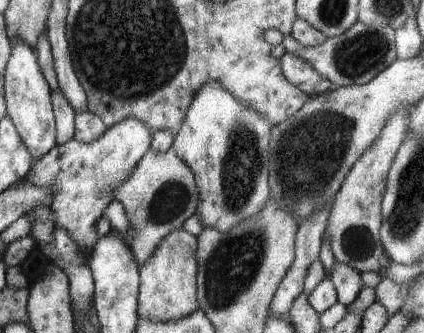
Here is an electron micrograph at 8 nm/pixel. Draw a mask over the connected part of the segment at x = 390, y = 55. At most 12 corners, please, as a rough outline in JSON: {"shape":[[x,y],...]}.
{"shape":[[356,21],[346,32],[302,48],[336,87],[363,85],[397,58],[390,25]]}

